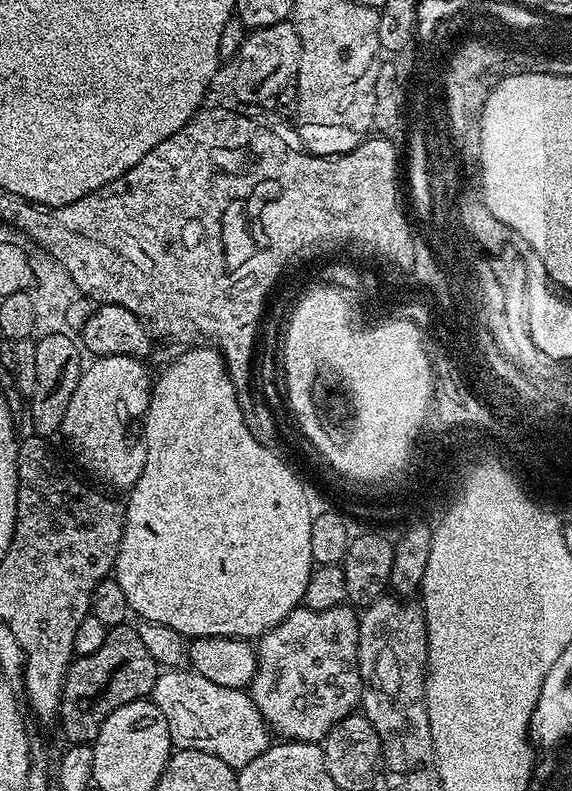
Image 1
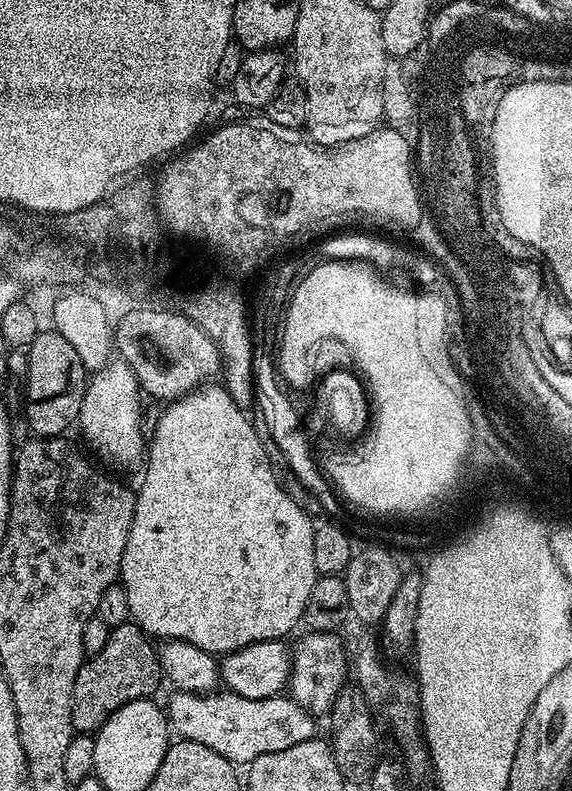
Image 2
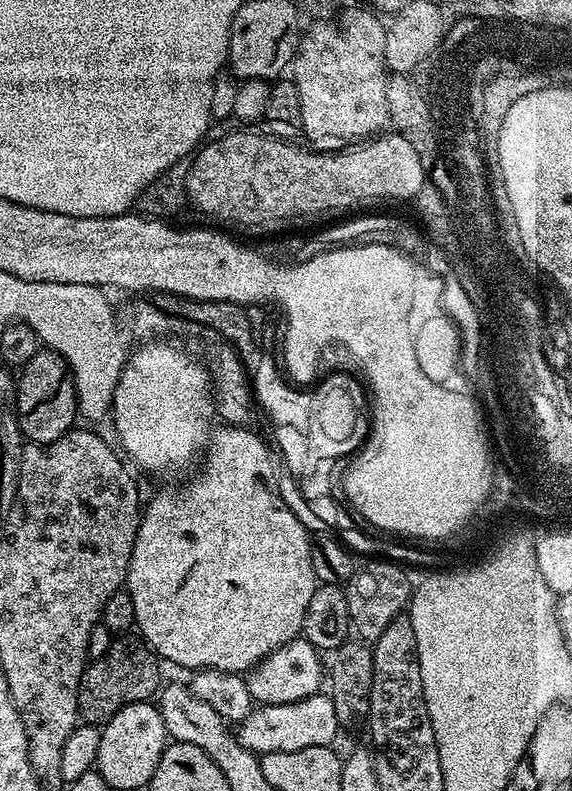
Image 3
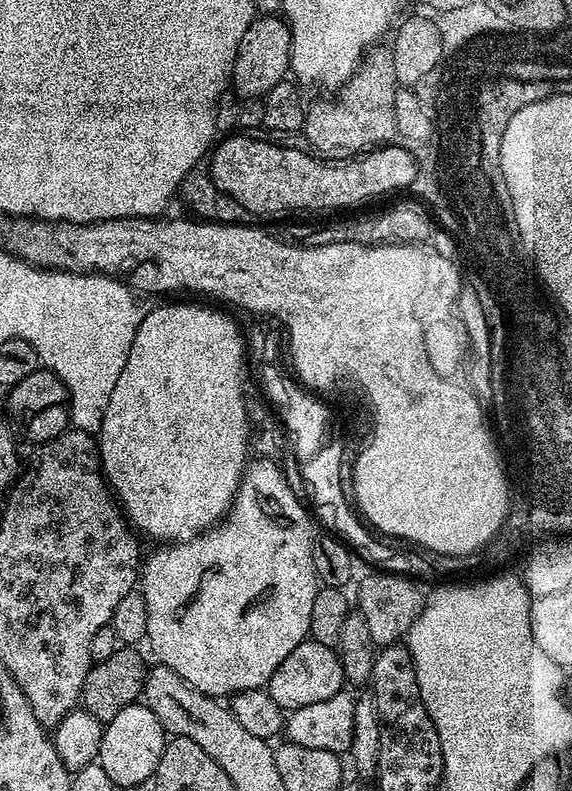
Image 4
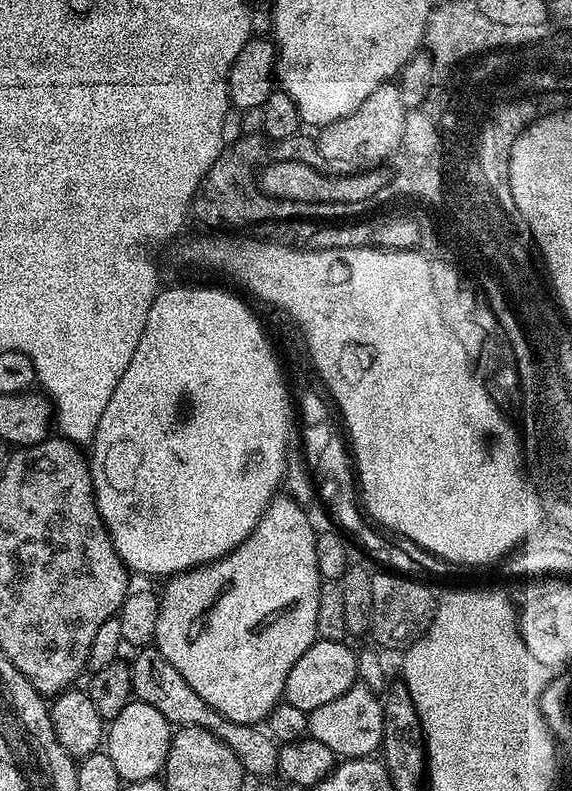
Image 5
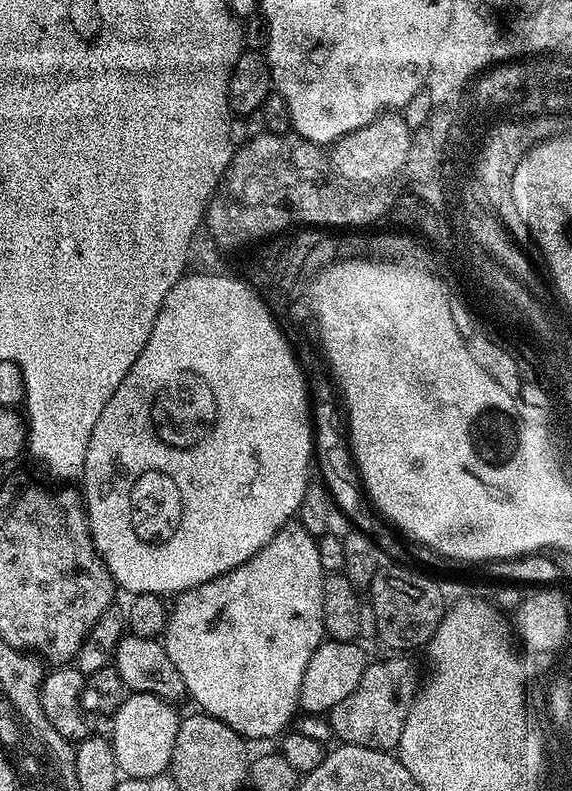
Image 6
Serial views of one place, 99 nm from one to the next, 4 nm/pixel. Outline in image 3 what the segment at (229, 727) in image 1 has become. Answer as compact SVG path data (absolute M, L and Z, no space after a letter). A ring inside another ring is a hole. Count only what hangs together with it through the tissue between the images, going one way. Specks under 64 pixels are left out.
M317 694L289 704L265 704L253 707L252 713L235 729L238 739L254 753L278 750L306 750L306 746L329 747L342 725L334 712L331 695Z

